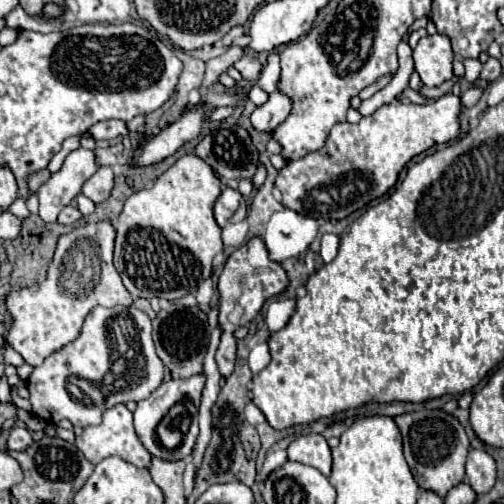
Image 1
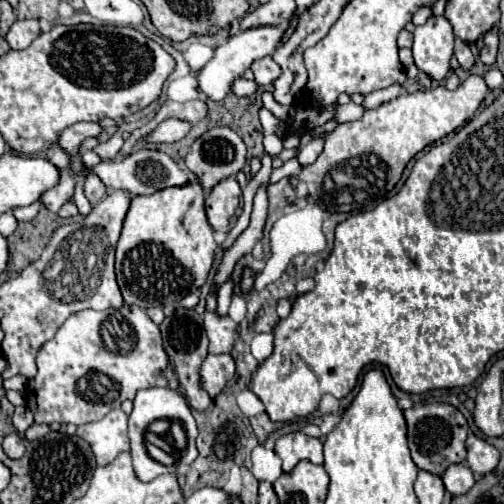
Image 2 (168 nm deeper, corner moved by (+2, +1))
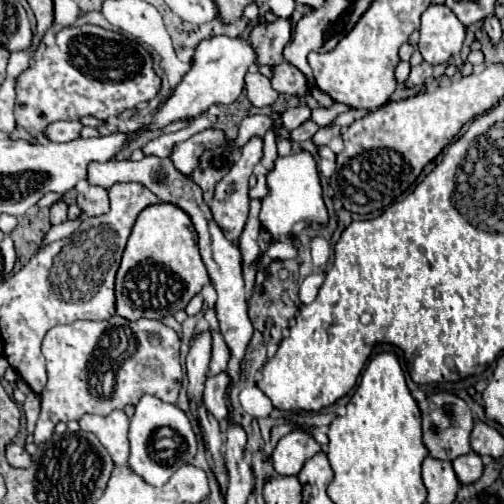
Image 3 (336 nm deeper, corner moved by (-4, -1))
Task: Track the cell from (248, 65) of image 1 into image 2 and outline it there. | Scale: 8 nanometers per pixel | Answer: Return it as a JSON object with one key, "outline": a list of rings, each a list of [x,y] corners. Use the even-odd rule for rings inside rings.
{"outline":[[[272,56],[254,60],[254,64],[252,64],[250,68],[252,68],[252,72],[254,72],[254,82],[256,82],[260,88],[272,84],[272,82],[280,76],[280,66],[272,60]]]}

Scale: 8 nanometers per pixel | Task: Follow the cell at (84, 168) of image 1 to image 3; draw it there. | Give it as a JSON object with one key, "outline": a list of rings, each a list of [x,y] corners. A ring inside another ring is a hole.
{"outline":[[[56,202],[56,204],[50,208],[50,224],[56,226],[56,224],[66,222],[66,210],[68,210],[68,206],[66,206],[64,202]]]}

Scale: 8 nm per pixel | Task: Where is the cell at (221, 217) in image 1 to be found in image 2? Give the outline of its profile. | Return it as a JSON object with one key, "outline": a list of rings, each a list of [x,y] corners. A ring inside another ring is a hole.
{"outline":[[[226,178],[220,186],[214,186],[206,198],[206,214],[208,222],[216,232],[228,232],[230,222],[240,208],[242,190],[236,178]]]}

